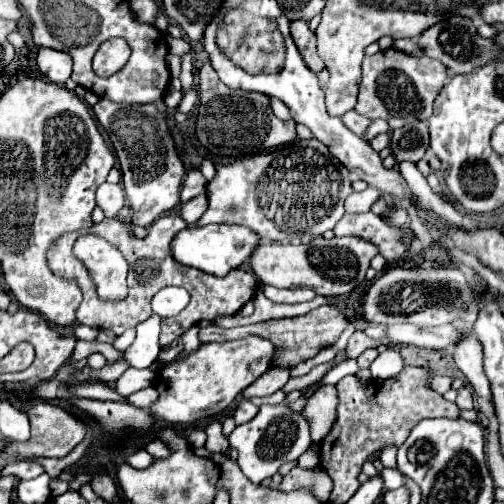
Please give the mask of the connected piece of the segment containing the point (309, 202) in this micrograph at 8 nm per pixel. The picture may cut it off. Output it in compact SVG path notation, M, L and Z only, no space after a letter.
M311 138L311 140L295 140L287 146L275 148L267 154L257 154L251 158L235 160L233 164L219 164L217 176L207 186L209 208L205 216L197 220L197 226L207 224L241 224L257 232L263 240L277 240L277 242L291 242L295 236L311 234L319 236L327 230L333 230L335 224L345 214L345 198L351 194L351 172L327 152L327 148Z

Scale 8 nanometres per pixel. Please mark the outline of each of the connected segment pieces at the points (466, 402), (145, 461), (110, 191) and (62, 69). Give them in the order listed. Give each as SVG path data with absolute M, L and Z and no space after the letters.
M463 386L461 390L459 390L459 396L457 396L457 406L461 408L461 410L471 410L473 408L473 392L471 392L471 388L467 388L467 386Z
M135 450L135 452L131 452L131 454L127 456L127 462L129 462L131 466L135 466L135 468L147 468L147 466L153 462L153 456L147 454L145 450Z
M103 182L97 188L97 206L103 208L107 218L115 218L119 214L119 210L125 204L125 192L121 188L121 184L109 184Z
M39 48L37 52L37 66L47 76L49 82L65 84L71 76L73 60L67 52L59 52L53 48Z

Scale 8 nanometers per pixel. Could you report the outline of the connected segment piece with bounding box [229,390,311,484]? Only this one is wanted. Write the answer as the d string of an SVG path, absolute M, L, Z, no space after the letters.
M299 390L289 392L285 404L261 406L259 414L253 420L235 426L235 430L229 434L229 446L239 454L237 464L251 482L261 484L265 478L271 478L273 474L277 474L281 464L295 462L311 444L307 420L299 412L289 410L289 404L295 400L299 400Z

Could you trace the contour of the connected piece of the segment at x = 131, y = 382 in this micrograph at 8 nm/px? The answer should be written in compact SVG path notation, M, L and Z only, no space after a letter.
M129 368L117 382L115 382L115 390L123 396L129 396L137 390L143 390L147 386L151 386L155 380L155 374L151 370L135 370Z

